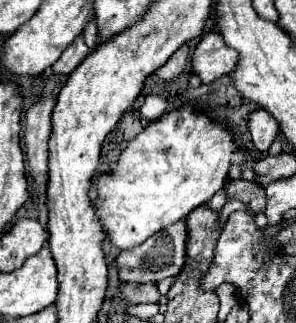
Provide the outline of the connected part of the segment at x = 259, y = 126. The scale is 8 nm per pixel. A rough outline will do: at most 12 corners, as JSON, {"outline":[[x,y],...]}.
{"outline":[[256,110],[248,118],[256,150],[268,152],[280,132],[270,112]]}

